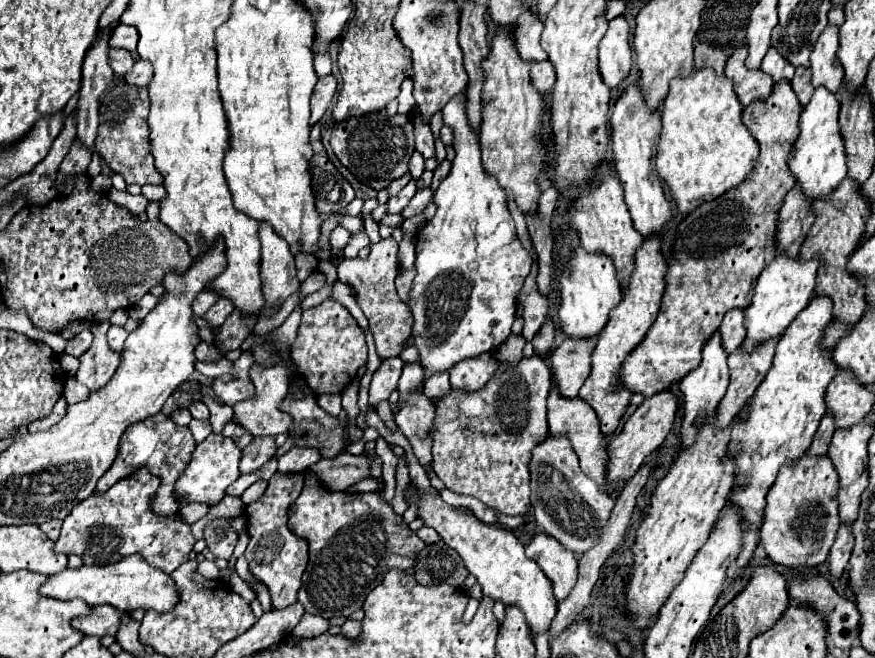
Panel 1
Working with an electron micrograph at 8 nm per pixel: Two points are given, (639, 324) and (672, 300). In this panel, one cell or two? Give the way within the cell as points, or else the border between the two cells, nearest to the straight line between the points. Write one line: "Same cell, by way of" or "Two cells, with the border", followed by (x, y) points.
Two cells, with the border (620, 375), (625, 359), (635, 347), (638, 347), (643, 342), (647, 331), (649, 331), (659, 314), (663, 293), (666, 289), (667, 261)

